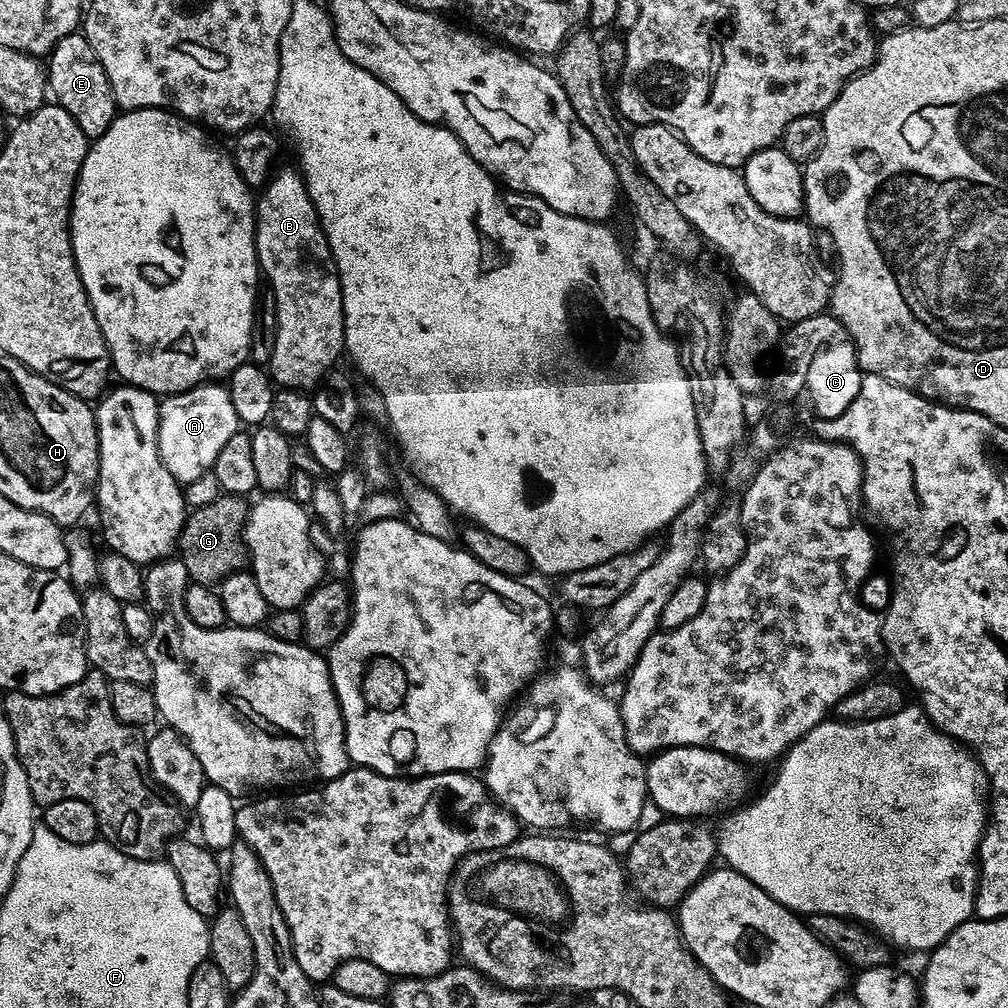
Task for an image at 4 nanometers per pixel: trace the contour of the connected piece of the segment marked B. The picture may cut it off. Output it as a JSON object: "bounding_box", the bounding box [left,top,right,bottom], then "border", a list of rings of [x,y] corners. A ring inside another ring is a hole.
{"bounding_box":[255,167,345,390],"border":[[[295,167],[282,168],[255,201],[256,259],[276,299],[278,318],[270,375],[281,388],[312,390],[337,367],[336,359],[345,351],[342,290],[304,177]]]}

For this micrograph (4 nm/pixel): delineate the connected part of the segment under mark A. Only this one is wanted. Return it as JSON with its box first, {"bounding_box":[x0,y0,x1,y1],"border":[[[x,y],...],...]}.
{"bounding_box":[158,382,242,485],"border":[[[205,382],[188,388],[185,392],[165,395],[159,401],[158,450],[166,470],[181,485],[202,478],[202,474],[212,471],[218,453],[234,434],[241,431],[242,425],[238,414],[234,414],[234,402],[230,402],[227,387],[220,382]]]}

